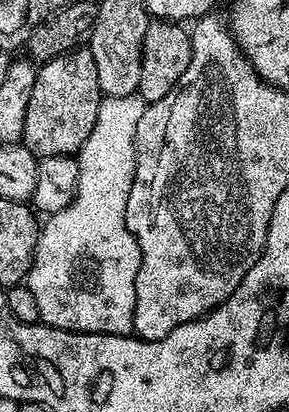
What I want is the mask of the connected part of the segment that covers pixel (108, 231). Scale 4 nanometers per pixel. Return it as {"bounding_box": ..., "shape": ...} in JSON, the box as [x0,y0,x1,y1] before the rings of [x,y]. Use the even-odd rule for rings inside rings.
{"bounding_box":[28,93,147,334],"shape":[[[137,93],[123,97],[103,96],[92,135],[78,150],[78,179],[68,204],[60,211],[45,218],[34,249],[34,262],[30,268],[28,284],[36,295],[36,307],[40,307],[40,321],[57,329],[73,333],[129,334],[134,327],[136,287],[134,280],[140,265],[138,240],[126,226],[126,190],[132,187],[134,178],[134,140],[136,123],[144,115],[147,102]],[[102,185],[122,185],[120,189],[102,189]]]}

